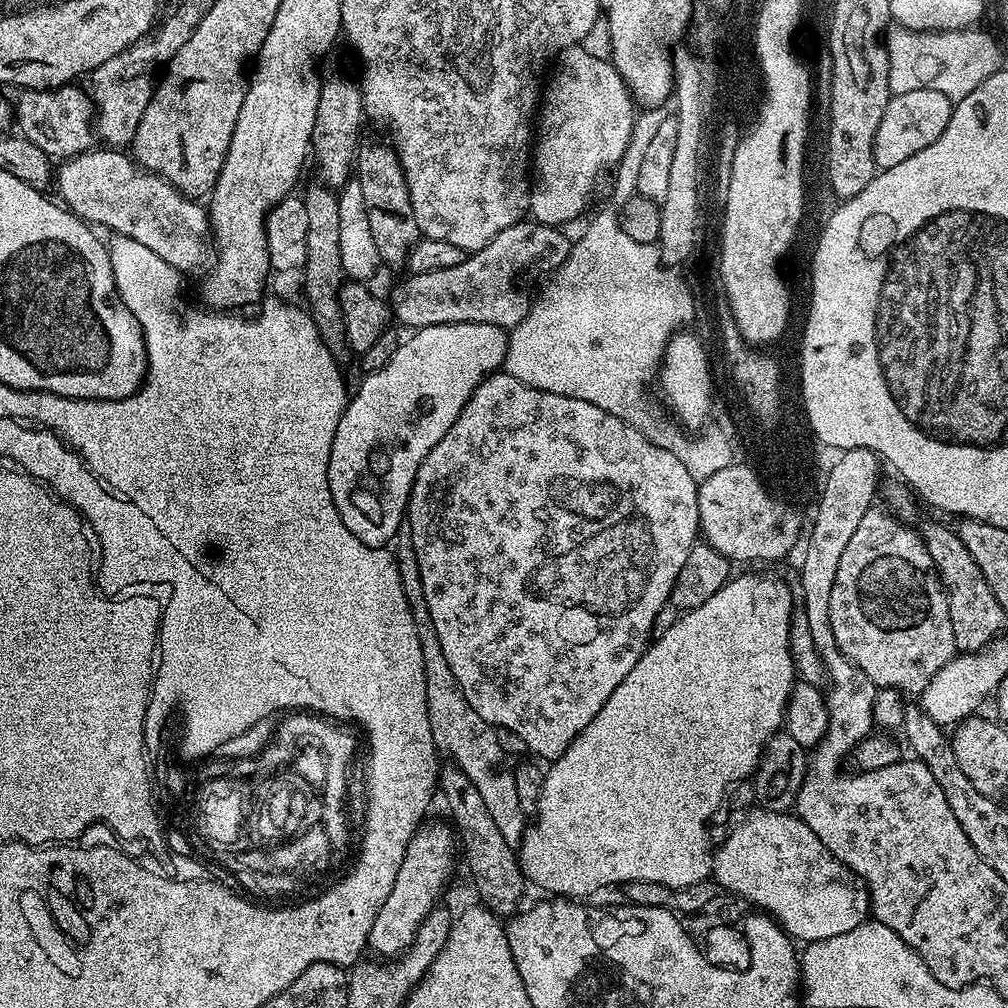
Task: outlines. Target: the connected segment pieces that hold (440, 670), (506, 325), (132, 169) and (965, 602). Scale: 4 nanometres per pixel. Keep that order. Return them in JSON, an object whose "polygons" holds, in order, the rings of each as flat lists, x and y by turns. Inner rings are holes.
{"polygons":[[[406,518,399,523,394,538,386,547,398,566,402,592,410,607,418,640,421,643,423,668,426,674,427,714,437,751,443,755,448,754,448,758,474,782,474,786,478,787,478,794,485,799,486,810,489,811,490,818,493,819,494,826,497,826,502,838,506,839,508,844,517,845,523,839,526,819,524,820,524,812,520,808,522,797,514,784,515,773,509,769,499,772,504,755,496,739,495,727,479,717,466,702,465,695,462,694,457,679,454,678,454,672,446,661,434,620,430,616,429,603,426,602,423,593,421,570,418,569,417,554,414,552,413,534,410,522]],[[525,218,519,224,506,226,502,234,494,234,494,238,490,238,490,242,486,242,486,246,477,252,467,253,458,266,450,266,447,270,426,270,426,274,413,272,405,275,405,280,390,295,390,312,395,323,397,320,405,324,408,330,462,322,493,324,505,330,516,328,532,308,534,289,545,278,551,277,557,268,561,268,570,254,573,241,567,240,560,232,563,231,559,227,538,224,531,218]],[[89,150,73,156,71,158,65,159,64,164,59,165,58,171,54,176,54,184,57,188,60,187,59,199,62,201,63,207,67,208,69,212,73,212,75,216,83,218,89,225,97,226,96,224,101,224,104,228,113,228,111,231,118,236,125,236,126,238,134,238,134,242,142,242,142,246,150,246,150,250,154,250,154,254,158,254,158,258,162,258,166,262,170,262,170,266,174,266,182,274,188,274,192,272,200,263,204,260,204,255,208,252,208,244,210,248,210,225,208,223,208,213,206,211,205,205,201,203,199,199,189,198,183,196,180,191,176,189,170,182,166,182,160,176,156,175,154,172,147,171,140,167,136,163,135,159,131,155,125,154,123,156,123,151,120,150,104,150,108,152,96,152,97,150]],[[928,524,922,528,922,537,926,550,933,558,934,566,941,578,941,584,948,595,950,623,954,630,954,642,961,653,980,652,992,640,1001,635,1006,613,982,578,978,562,970,558,970,550,962,546,962,538,955,527,943,528,940,524]]]}

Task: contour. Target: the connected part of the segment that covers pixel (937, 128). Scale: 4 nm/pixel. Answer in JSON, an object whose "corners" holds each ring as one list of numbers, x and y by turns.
{"corners":[[929,88,893,95,874,134,874,158,877,169,898,166,898,162,906,162,906,158,918,154,918,150,926,150,926,146,930,146,930,142,934,142,934,138,938,138,938,134,946,130,953,107,953,100,946,98,946,94]]}

